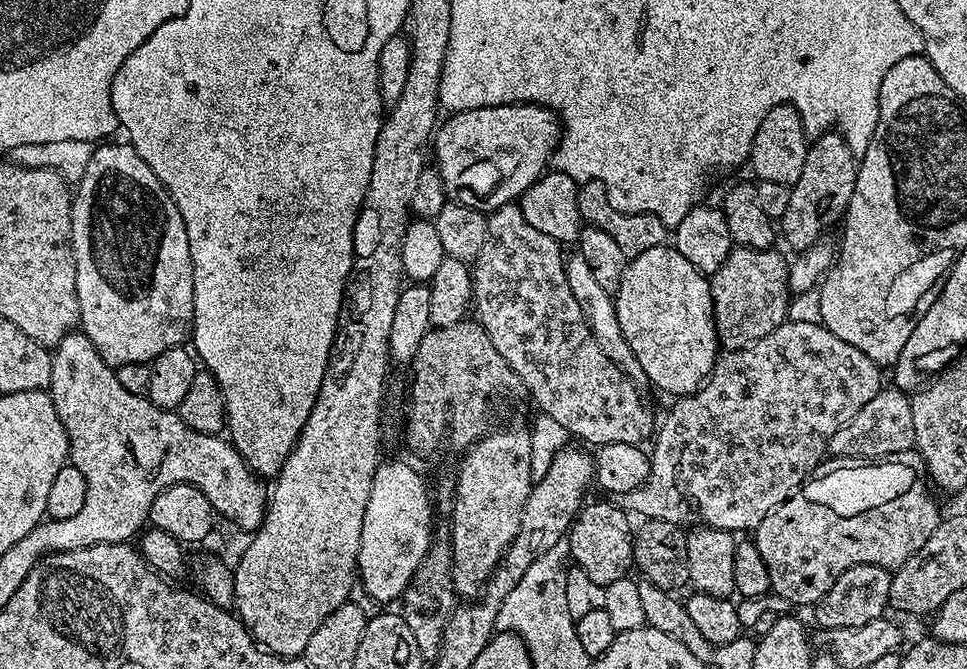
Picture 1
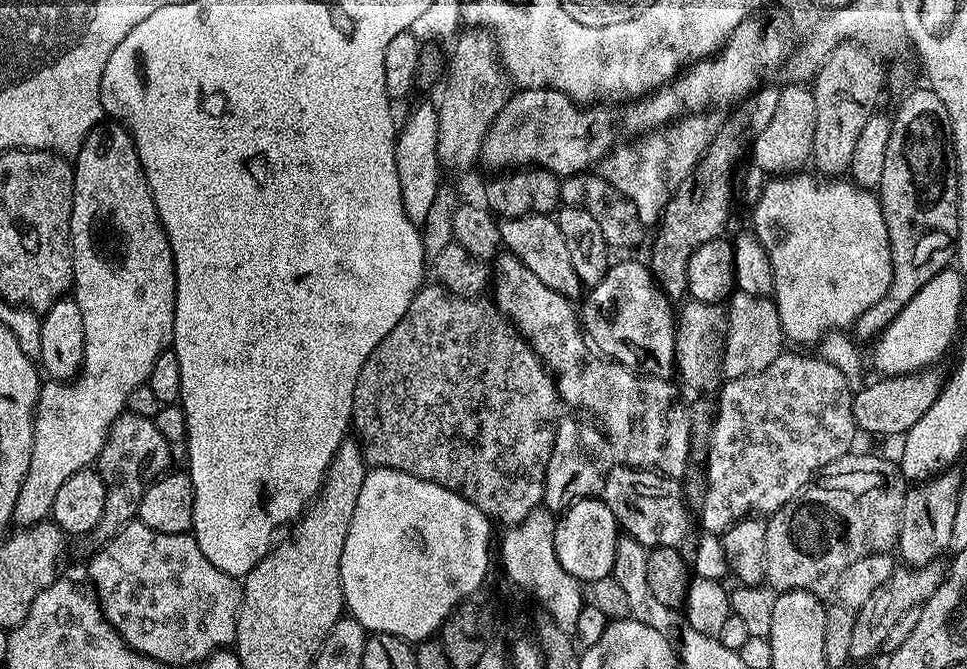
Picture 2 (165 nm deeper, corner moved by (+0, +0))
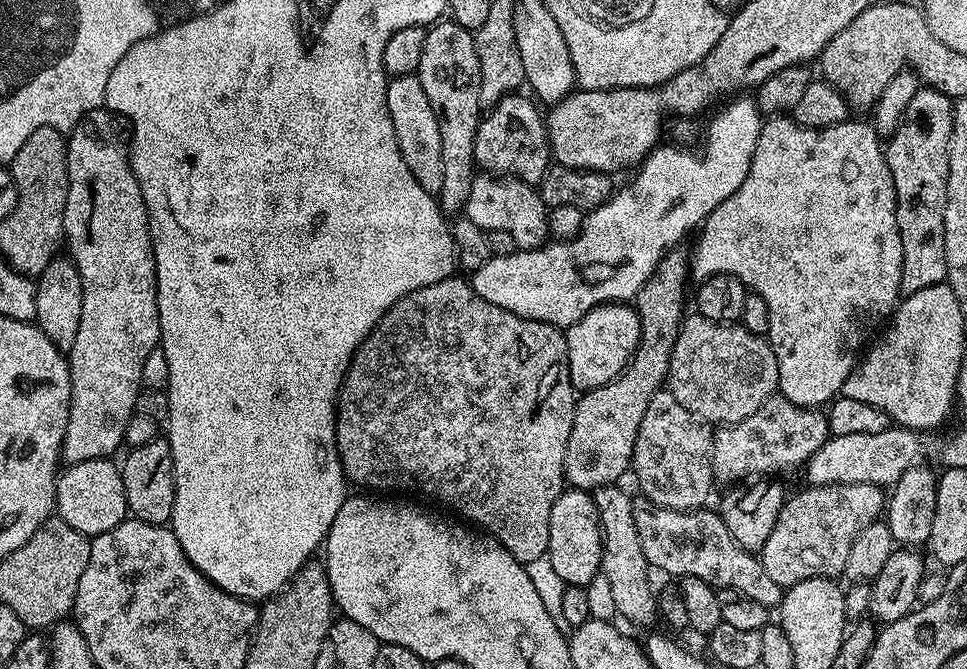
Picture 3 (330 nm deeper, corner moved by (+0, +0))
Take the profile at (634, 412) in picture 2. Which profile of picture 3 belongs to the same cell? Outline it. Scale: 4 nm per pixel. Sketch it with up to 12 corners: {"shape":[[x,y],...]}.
{"shape":[[674,394],[650,398],[631,471],[647,499],[705,507],[714,432]]}

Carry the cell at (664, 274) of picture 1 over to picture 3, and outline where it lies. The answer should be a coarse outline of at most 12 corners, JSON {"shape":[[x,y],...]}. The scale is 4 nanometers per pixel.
{"shape":[[592,308],[564,332],[573,388],[606,386],[632,361],[640,316]]}

